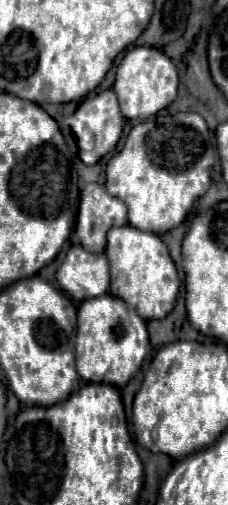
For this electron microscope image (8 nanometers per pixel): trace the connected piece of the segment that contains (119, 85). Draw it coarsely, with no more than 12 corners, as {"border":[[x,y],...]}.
{"border":[[135,46],[113,90],[125,118],[145,120],[175,100],[177,68]]}

